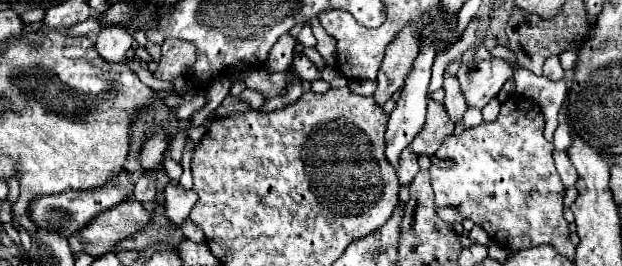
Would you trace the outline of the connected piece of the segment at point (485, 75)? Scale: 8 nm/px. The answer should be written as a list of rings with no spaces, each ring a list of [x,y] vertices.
[[[488,58],[488,60],[472,60],[460,66],[458,80],[468,106],[484,108],[500,88],[512,78],[514,66],[504,58]]]

